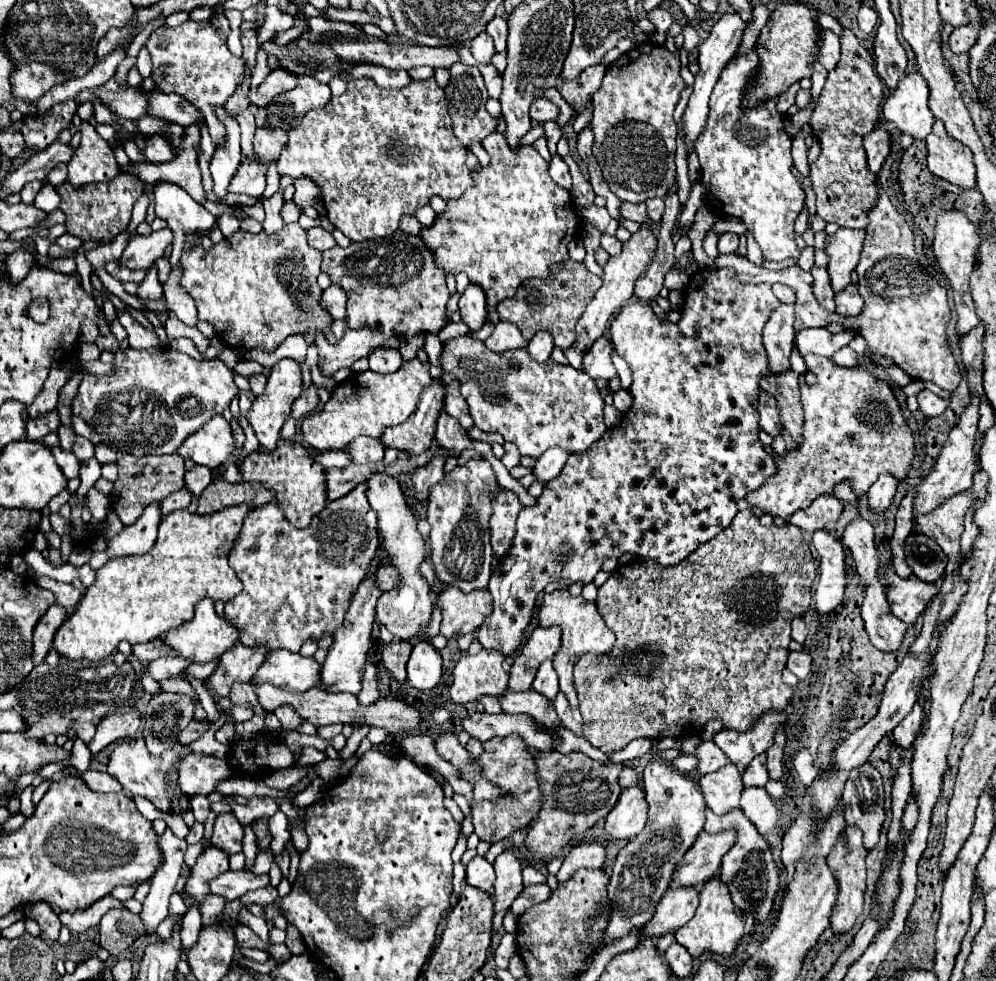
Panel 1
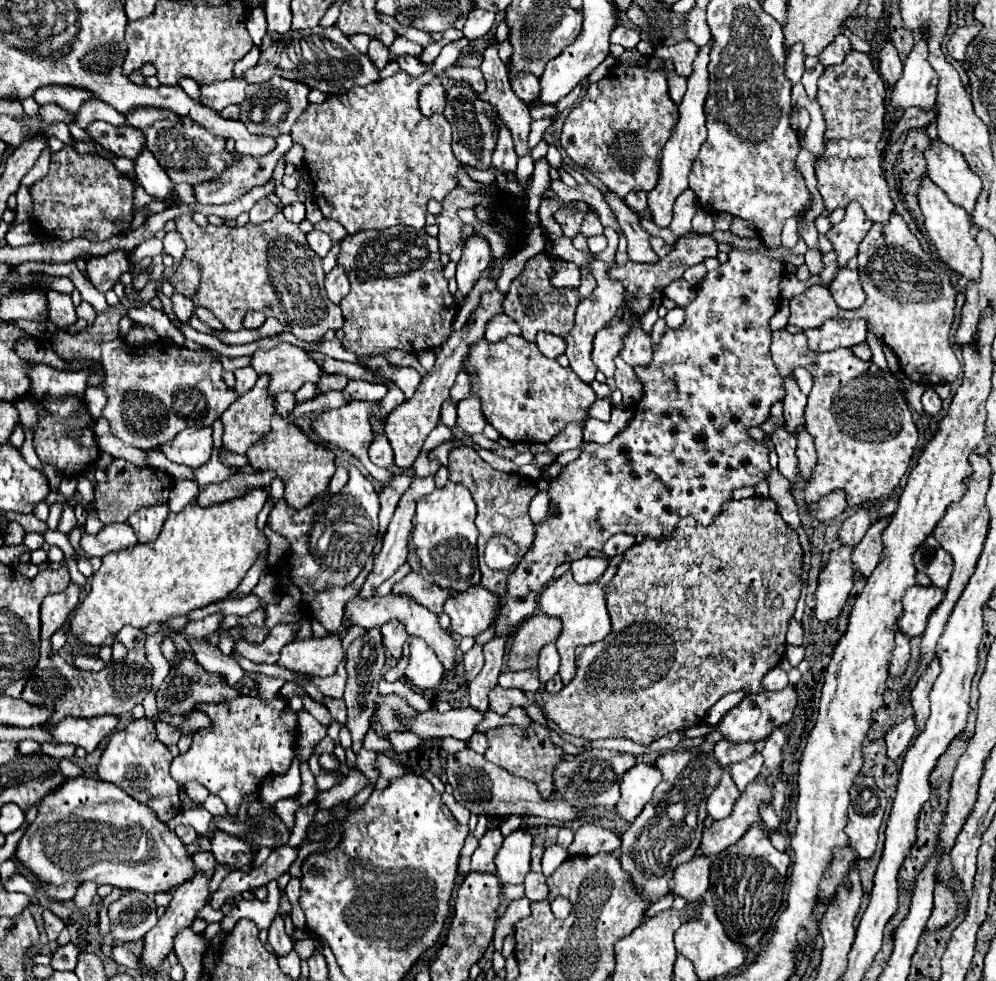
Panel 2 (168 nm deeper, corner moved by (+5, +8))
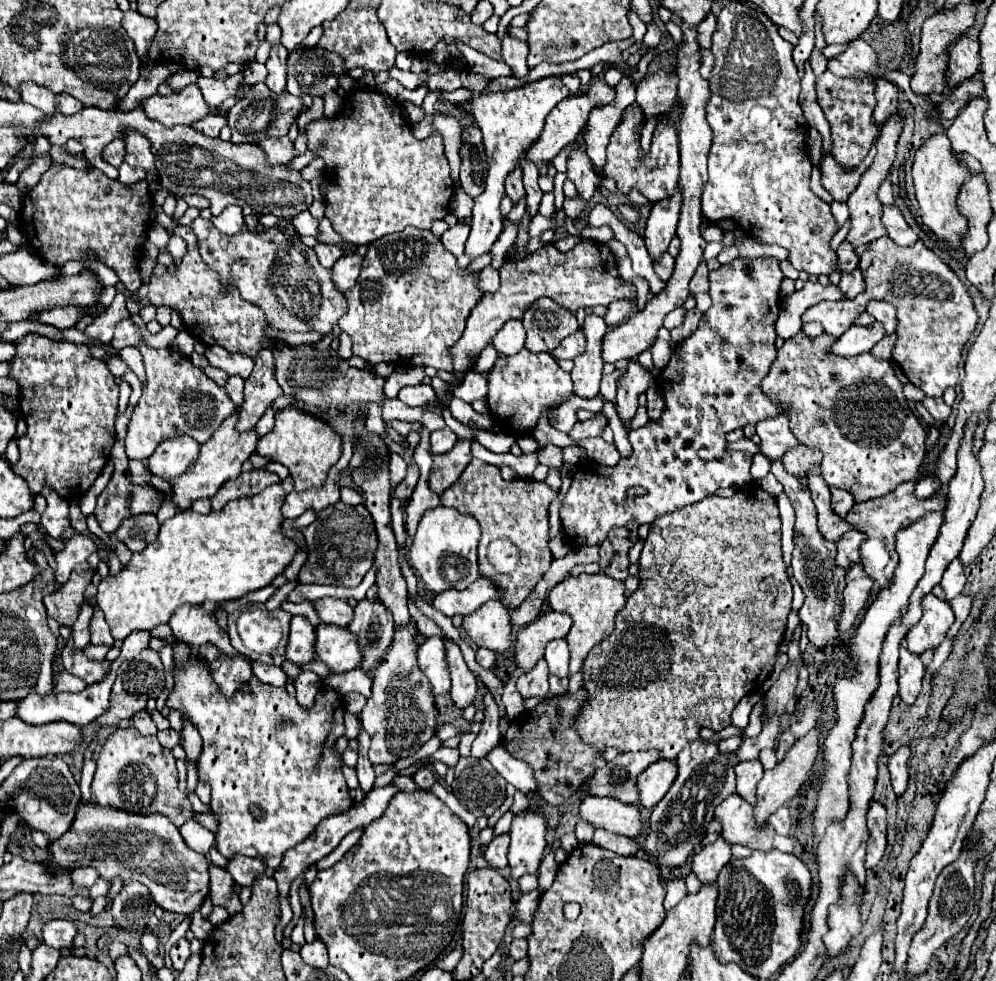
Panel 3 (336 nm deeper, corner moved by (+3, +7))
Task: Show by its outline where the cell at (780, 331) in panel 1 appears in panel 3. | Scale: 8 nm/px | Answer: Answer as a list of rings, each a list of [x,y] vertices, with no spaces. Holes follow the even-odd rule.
[[[799,442],[797,446],[787,448],[783,462],[787,466],[787,472],[807,478],[807,470],[811,468],[811,464],[821,464],[821,454],[819,454],[819,450],[809,448],[807,444]]]

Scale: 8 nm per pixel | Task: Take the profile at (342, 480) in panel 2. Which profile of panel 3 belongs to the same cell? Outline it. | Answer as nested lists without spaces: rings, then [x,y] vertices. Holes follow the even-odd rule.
[[[343,486],[341,488],[341,500],[343,502],[347,502],[349,506],[357,506],[363,498],[361,498],[361,494],[359,494],[359,490],[355,490],[355,488],[347,488],[347,486]]]

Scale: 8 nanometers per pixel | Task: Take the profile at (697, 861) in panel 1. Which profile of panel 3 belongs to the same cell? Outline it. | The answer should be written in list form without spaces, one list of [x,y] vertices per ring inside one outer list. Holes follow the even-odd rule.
[[[813,728],[809,734],[805,734],[803,738],[799,738],[787,752],[785,752],[785,758],[783,762],[779,762],[773,770],[767,770],[765,776],[761,778],[759,786],[757,786],[757,802],[755,802],[755,822],[767,822],[769,816],[785,806],[797,792],[799,788],[803,786],[803,782],[807,782],[811,778],[811,766],[815,762],[815,756],[817,756],[817,750],[819,750],[819,734],[821,734],[821,728]]]

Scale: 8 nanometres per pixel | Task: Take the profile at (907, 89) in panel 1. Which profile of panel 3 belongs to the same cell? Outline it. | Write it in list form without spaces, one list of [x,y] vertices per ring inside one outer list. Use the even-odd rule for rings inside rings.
[[[959,4],[955,10],[947,10],[947,12],[939,12],[933,14],[931,18],[925,20],[923,30],[921,30],[921,46],[919,46],[919,54],[915,58],[915,74],[911,76],[911,90],[915,94],[921,94],[925,98],[931,96],[939,96],[943,92],[945,86],[945,72],[947,72],[947,58],[945,58],[945,50],[951,46],[951,42],[955,42],[969,26],[973,26],[975,20],[975,12],[977,8],[973,4]]]

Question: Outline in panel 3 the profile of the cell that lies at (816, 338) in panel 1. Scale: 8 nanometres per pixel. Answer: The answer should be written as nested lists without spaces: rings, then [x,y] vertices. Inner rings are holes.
[[[879,322],[871,326],[849,326],[829,348],[835,356],[859,356],[869,352],[881,338],[885,336],[885,330]]]

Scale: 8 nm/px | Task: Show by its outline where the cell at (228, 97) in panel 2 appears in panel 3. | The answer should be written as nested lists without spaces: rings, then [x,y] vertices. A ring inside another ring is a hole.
[[[189,84],[181,92],[175,92],[171,96],[153,94],[143,102],[143,106],[149,118],[155,118],[165,126],[173,126],[173,124],[191,126],[203,120],[205,116],[217,112],[217,108],[211,108],[205,102],[197,84]]]

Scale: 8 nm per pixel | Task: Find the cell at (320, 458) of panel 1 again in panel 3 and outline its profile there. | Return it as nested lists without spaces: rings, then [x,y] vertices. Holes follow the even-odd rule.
[[[335,502],[333,506],[321,510],[313,524],[303,528],[303,536],[307,542],[307,560],[297,576],[299,584],[333,584],[355,588],[361,584],[365,572],[375,560],[375,524],[363,504],[349,506],[345,502]]]

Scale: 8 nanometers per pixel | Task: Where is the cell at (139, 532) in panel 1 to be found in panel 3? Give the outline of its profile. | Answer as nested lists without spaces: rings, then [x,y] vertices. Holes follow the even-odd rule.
[[[75,534],[73,538],[69,538],[69,542],[65,544],[65,548],[61,552],[57,552],[55,560],[57,560],[57,570],[55,570],[55,580],[57,582],[67,582],[71,570],[79,564],[85,562],[91,554],[99,552],[97,544],[83,534]]]

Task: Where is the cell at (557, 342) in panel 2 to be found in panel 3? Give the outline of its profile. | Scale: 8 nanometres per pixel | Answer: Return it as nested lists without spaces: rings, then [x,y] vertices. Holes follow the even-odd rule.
[[[577,330],[575,334],[567,336],[555,350],[551,350],[551,356],[561,360],[573,360],[575,356],[583,354],[583,350],[585,350],[585,336],[581,330]]]

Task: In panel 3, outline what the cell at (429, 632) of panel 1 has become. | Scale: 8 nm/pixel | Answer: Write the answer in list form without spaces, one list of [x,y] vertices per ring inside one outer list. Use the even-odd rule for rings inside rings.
[[[481,576],[477,582],[473,582],[463,592],[447,590],[443,594],[435,594],[431,598],[431,604],[433,604],[435,610],[439,610],[439,612],[443,612],[445,616],[451,618],[455,614],[467,616],[493,598],[501,598],[501,594],[497,592],[497,588],[491,582],[487,582],[487,578]]]

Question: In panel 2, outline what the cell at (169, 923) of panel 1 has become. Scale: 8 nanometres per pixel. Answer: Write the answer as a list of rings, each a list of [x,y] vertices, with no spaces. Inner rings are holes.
[[[129,891],[121,895],[109,905],[111,935],[123,943],[145,937],[145,933],[151,931],[157,923],[155,909],[155,901],[145,893]]]

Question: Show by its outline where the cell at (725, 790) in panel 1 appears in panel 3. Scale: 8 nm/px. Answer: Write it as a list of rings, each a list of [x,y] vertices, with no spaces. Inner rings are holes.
[[[731,794],[715,808],[715,820],[721,822],[721,836],[731,844],[743,844],[763,852],[773,848],[773,828],[759,834],[753,822],[753,806],[739,798],[739,794]]]

